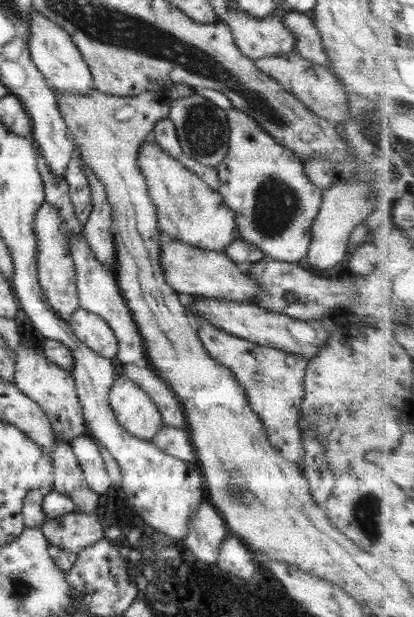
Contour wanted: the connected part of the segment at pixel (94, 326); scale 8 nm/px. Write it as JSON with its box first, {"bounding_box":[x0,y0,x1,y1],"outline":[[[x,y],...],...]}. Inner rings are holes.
{"bounding_box":[68,307,118,359],"outline":[[[79,307],[73,312],[68,324],[77,339],[97,355],[107,359],[116,356],[118,352],[117,338],[102,317]]]}

